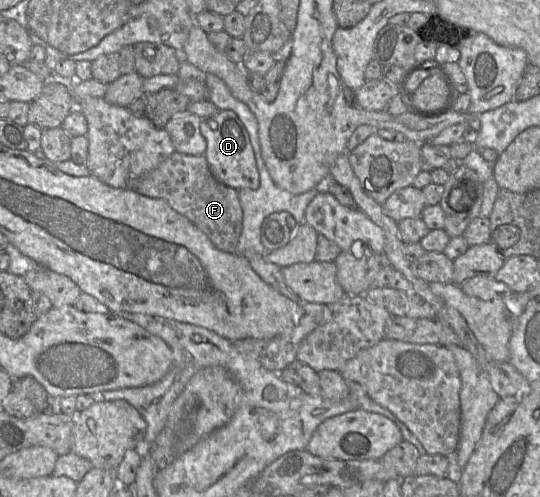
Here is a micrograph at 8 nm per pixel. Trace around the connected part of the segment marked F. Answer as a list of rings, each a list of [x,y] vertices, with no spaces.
[[[174,151],[130,189],[147,197],[164,199],[172,209],[203,231],[217,249],[237,253],[243,221],[237,190],[220,183],[213,176],[204,155],[187,155]]]

